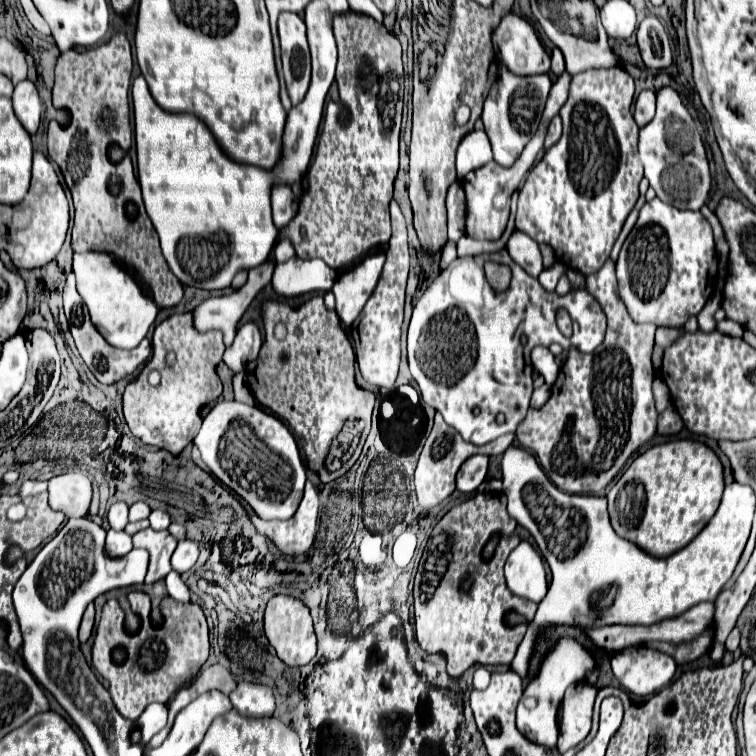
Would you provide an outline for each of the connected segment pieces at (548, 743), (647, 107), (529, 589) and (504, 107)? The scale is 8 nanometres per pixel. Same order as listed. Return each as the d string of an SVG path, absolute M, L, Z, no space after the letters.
M562 636L556 646L552 648L552 652L544 658L538 676L528 682L524 696L518 702L518 712L516 712L516 726L518 730L534 744L546 746L546 748L554 748L556 740L558 740L558 708L560 702L564 698L566 688L576 682L576 680L584 680L584 676L594 668L594 658L592 654L578 644L574 638Z
M652 90L640 92L640 96L636 98L636 110L634 110L636 124L638 126L648 124L654 118L654 110L656 110L656 94Z
M522 540L512 550L504 572L506 572L506 584L516 596L534 602L540 602L546 596L548 582L546 582L544 560L528 540Z
M500 66L498 78L492 84L492 90L484 102L484 112L482 112L484 130L490 138L494 160L500 166L510 166L520 156L528 140L534 136L550 88L552 88L552 78L548 74L516 76L514 72L508 72L508 68Z

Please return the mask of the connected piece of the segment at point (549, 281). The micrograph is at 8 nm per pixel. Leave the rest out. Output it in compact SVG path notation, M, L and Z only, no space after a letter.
M554 262L550 268L544 268L544 270L542 270L542 274L538 276L538 280L540 280L540 284L542 284L546 290L554 290L556 284L558 284L558 280L560 280L560 276L562 276L564 272L566 272L566 266L560 264L560 262Z

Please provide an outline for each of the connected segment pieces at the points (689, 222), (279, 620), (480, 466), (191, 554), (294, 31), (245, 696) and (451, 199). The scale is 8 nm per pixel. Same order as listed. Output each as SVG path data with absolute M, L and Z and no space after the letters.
M658 198L646 202L616 262L618 292L632 320L650 322L654 326L684 326L684 322L690 316L696 316L704 308L706 300L714 292L710 282L710 270L714 266L714 258L716 258L716 246L714 246L712 226L702 216L702 212L678 210Z
M274 596L266 606L264 632L270 644L274 646L278 658L288 666L304 666L316 656L316 634L312 626L310 610L304 602L292 596Z
M476 454L468 458L456 476L456 488L460 492L474 492L486 480L486 472L488 472L488 456Z
M192 540L178 542L178 546L172 554L172 568L178 574L184 574L196 564L196 560L198 560L198 544L192 542Z
M282 12L278 18L278 34L282 46L284 80L292 104L300 104L310 86L310 52L306 42L306 26L298 14Z
M238 682L236 690L230 694L230 700L242 716L272 716L276 708L272 690L254 682Z
M456 180L448 188L446 210L448 210L448 238L452 242L458 242L464 236L464 188L460 188L460 180Z

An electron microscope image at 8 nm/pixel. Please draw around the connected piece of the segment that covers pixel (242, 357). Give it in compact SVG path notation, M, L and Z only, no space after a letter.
M246 324L238 330L232 350L226 350L224 362L234 372L245 370L246 365L256 360L262 346L262 332L256 324Z

